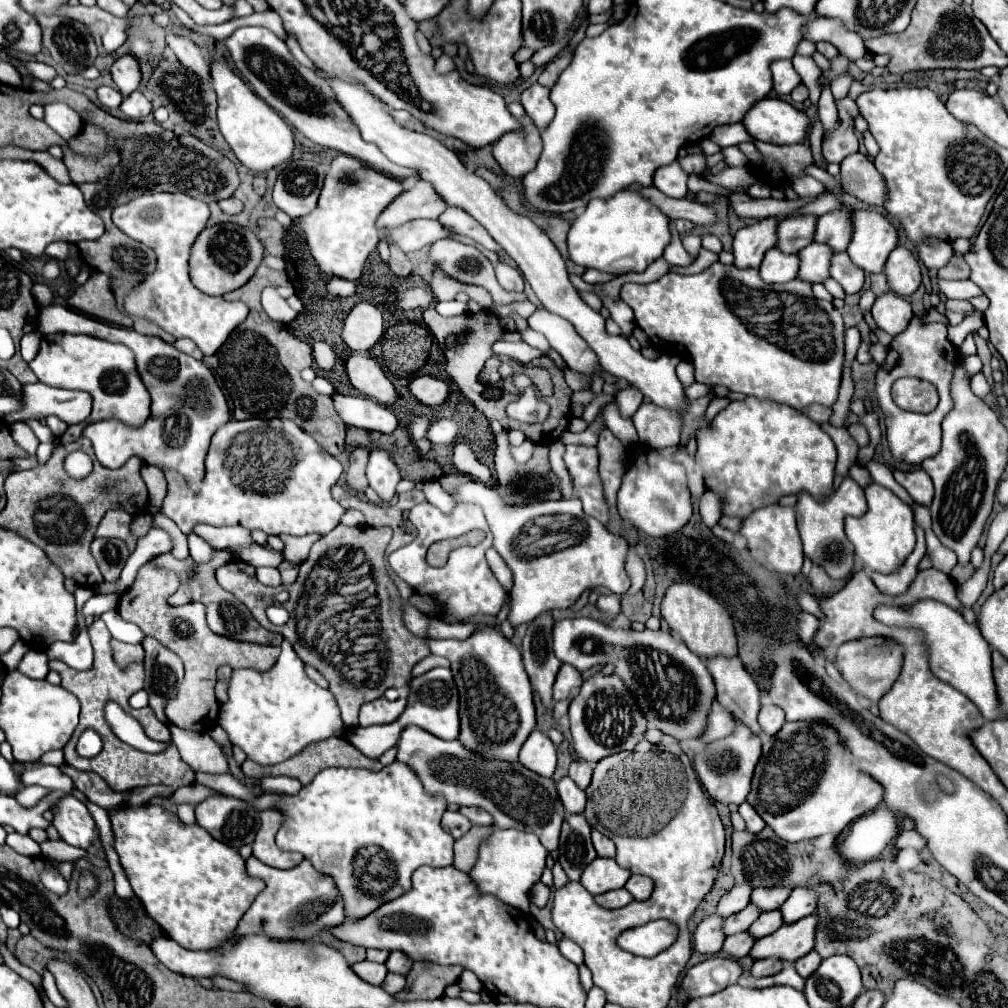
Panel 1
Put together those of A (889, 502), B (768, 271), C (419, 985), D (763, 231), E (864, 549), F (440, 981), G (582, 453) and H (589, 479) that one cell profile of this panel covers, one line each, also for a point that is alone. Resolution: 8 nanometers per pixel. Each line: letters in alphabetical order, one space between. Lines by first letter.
A E
B
C F
D
G H

